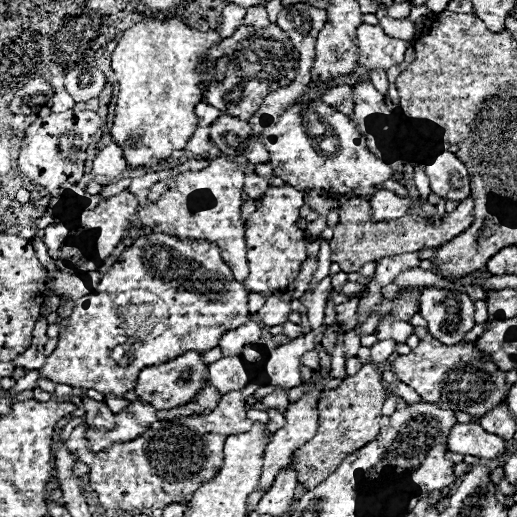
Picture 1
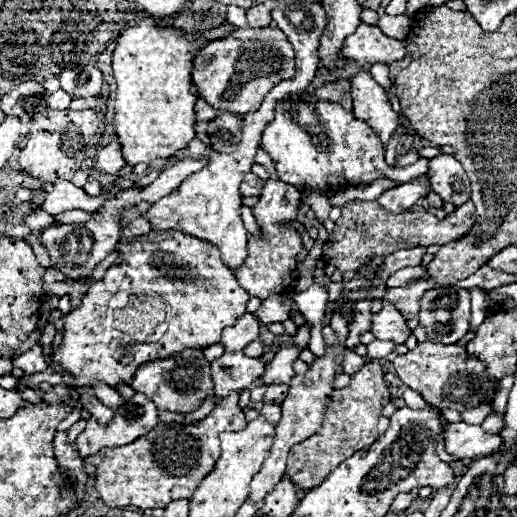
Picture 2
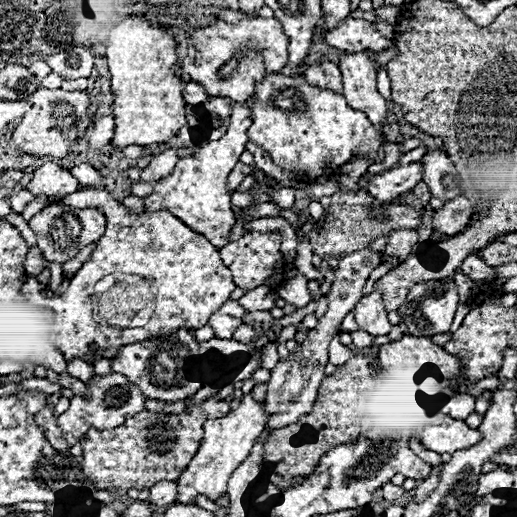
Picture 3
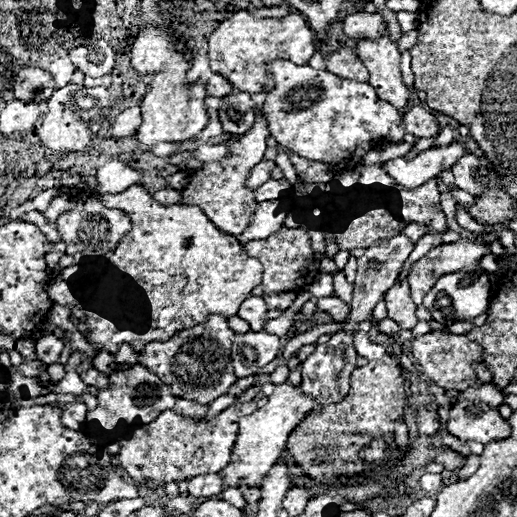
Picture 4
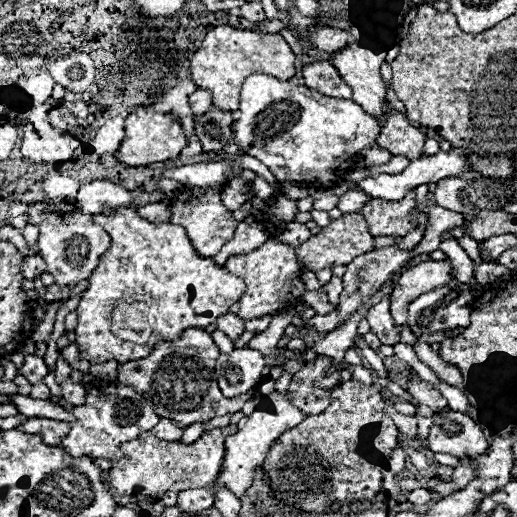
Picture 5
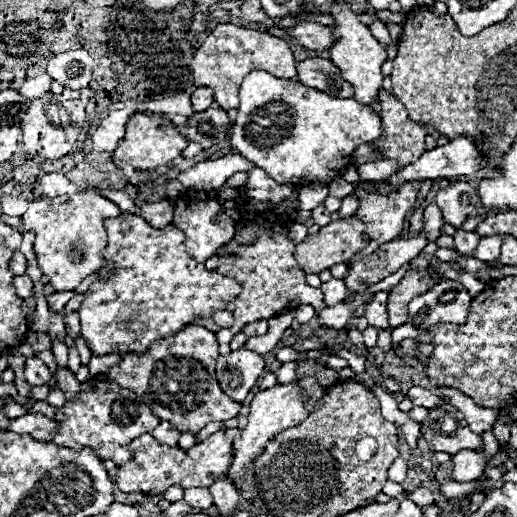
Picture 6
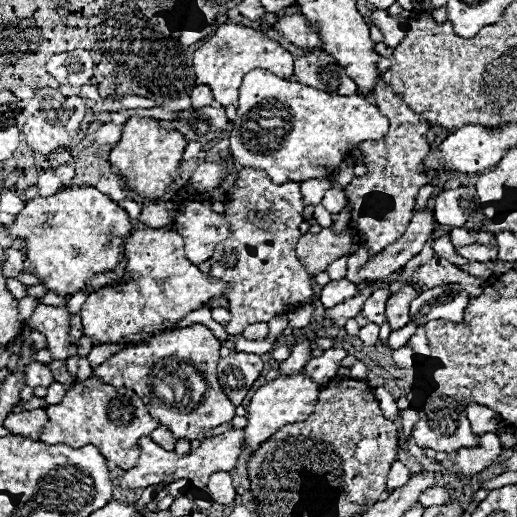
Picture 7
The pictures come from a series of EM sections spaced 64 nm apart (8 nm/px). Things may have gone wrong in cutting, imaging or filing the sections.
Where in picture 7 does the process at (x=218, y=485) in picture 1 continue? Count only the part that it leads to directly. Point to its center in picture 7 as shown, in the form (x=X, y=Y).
(x=287, y=400)

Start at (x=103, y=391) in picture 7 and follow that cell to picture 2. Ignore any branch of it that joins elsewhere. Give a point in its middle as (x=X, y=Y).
(x=137, y=416)

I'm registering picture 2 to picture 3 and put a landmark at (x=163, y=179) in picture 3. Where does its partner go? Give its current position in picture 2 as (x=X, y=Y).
(x=173, y=194)

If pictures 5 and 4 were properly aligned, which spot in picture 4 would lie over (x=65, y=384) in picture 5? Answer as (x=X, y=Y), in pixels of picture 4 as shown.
(x=82, y=366)

